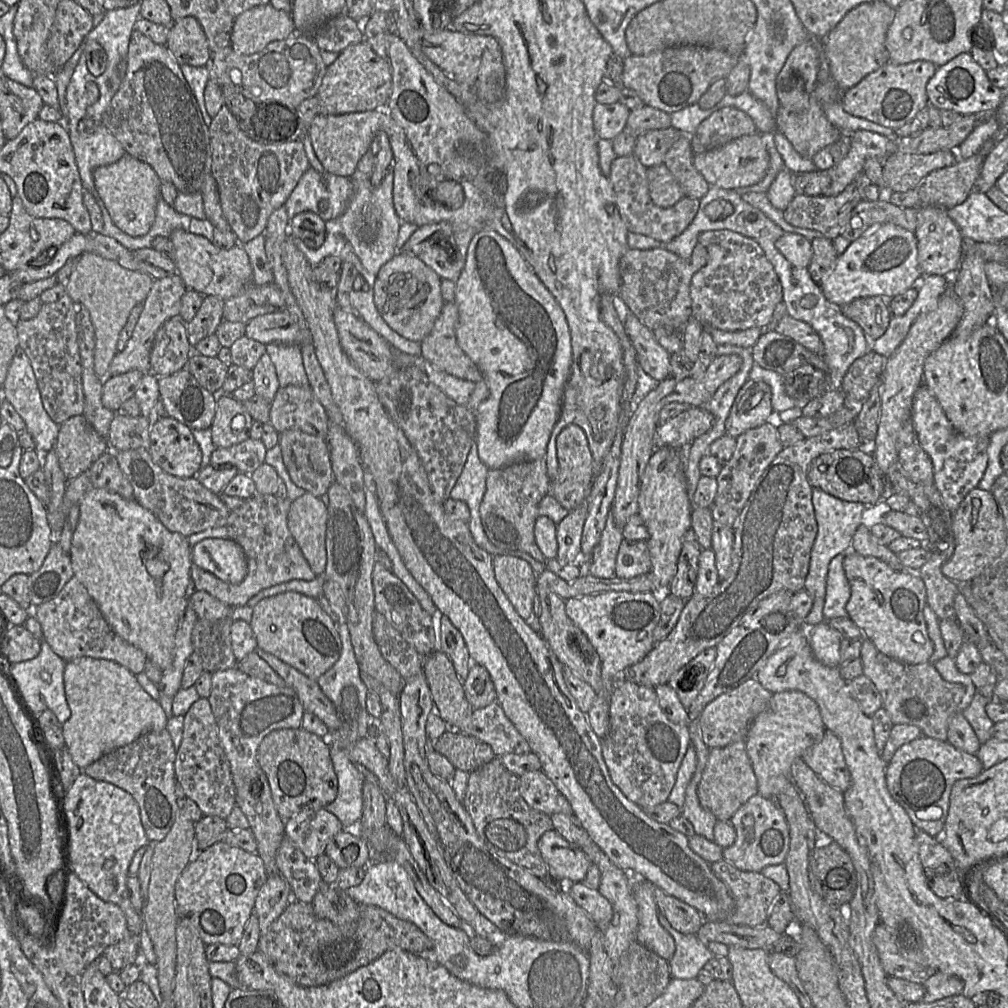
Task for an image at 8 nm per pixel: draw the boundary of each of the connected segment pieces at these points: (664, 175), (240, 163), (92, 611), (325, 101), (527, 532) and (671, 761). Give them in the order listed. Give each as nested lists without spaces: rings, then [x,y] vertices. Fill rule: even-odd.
[[[665,165],[649,167],[647,178],[650,197],[656,206],[669,208],[685,197],[681,185]]]
[[[224,105],[208,125],[212,164],[210,174],[216,181],[223,215],[239,244],[249,242],[264,232],[270,215],[285,205],[303,174],[310,168],[301,140],[262,144],[249,138]]]
[[[73,576],[53,599],[33,606],[34,615],[41,625],[43,640],[66,661],[78,657],[92,657],[115,661],[127,667],[134,675],[144,671],[146,654],[118,636],[108,625],[84,585]]]
[[[366,41],[353,44],[339,53],[333,64],[327,67],[318,90],[319,113],[323,115],[341,115],[385,109],[392,89],[392,72],[387,59],[380,57]]]
[[[545,458],[515,462],[500,469],[489,469],[479,513],[484,532],[491,544],[503,552],[523,551],[546,563],[547,559],[535,542],[534,524],[538,504],[547,494],[549,477]]]
[[[621,675],[608,695],[608,706],[609,730],[601,738],[605,764],[613,783],[631,802],[646,811],[668,799],[675,784],[678,769],[691,744],[689,727],[685,724],[674,723],[667,718],[652,687],[637,684]]]

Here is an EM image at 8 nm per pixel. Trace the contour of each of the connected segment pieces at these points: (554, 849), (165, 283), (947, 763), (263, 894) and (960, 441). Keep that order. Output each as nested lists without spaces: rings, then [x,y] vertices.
[[[554,829],[546,831],[538,848],[548,867],[548,876],[557,880],[582,882],[592,865],[588,856]]]
[[[177,273],[164,278],[154,279],[150,291],[142,303],[143,309],[132,335],[126,347],[114,356],[107,376],[119,375],[131,370],[138,370],[144,374],[151,373],[150,352],[156,333],[168,319],[179,315],[181,299],[186,290],[185,284]]]
[[[922,735],[902,745],[887,763],[886,785],[892,798],[904,808],[917,830],[940,837],[953,784],[957,780],[974,778],[983,770],[976,755],[959,750],[947,741]]]
[[[280,873],[270,875],[256,897],[252,912],[258,918],[261,934],[293,901],[297,900],[285,878]]]
[[[922,385],[915,393],[912,423],[919,445],[929,456],[934,486],[944,505],[954,513],[965,496],[978,488],[988,464],[989,437],[967,437],[954,429],[936,397]]]

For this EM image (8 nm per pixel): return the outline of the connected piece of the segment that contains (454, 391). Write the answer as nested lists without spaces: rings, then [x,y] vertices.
[[[423,362],[429,380],[443,391],[449,398],[457,404],[467,405],[471,393],[475,389],[475,382],[457,378],[444,371],[436,369],[431,364]]]

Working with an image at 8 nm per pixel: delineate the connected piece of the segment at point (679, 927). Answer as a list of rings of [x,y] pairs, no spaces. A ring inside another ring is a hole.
[[[655,888],[654,897],[658,915],[663,914],[678,932],[696,935],[705,920],[699,911],[659,888]]]

